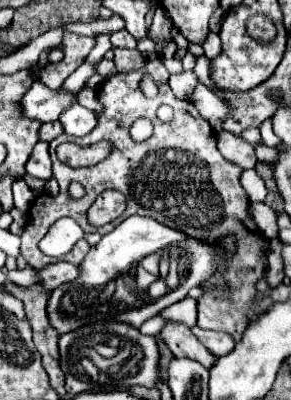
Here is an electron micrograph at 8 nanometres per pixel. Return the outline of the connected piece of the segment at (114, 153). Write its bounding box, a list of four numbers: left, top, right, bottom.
[21,59,265,343]

